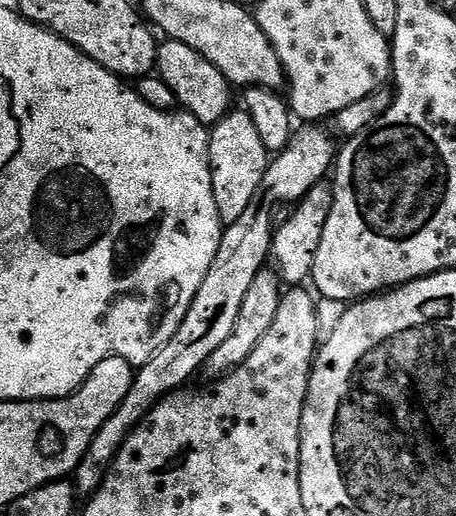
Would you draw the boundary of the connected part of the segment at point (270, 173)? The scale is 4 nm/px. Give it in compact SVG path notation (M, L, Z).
M305 123L293 131L292 141L281 152L275 153L262 178L262 186L258 186L258 194L254 194L249 208L242 213L242 218L238 218L238 222L225 227L218 254L214 254L214 262L210 262L210 270L206 270L206 278L202 278L198 294L194 294L194 302L182 326L178 326L174 338L170 338L166 346L162 346L146 363L135 369L126 398L122 398L115 414L106 418L106 422L90 442L86 454L78 462L74 473L77 497L91 498L100 489L112 459L116 457L132 429L143 422L144 415L154 407L157 400L163 400L171 392L181 391L191 381L188 379L199 368L201 371L207 365L210 354L214 354L214 350L218 350L218 346L222 346L222 342L230 338L234 322L238 322L242 298L246 298L246 290L250 290L250 282L254 282L256 275L265 271L269 263L274 231L272 215L276 212L276 204L295 205L314 185L327 177L324 176L327 172L329 175L333 171L338 144L332 141L333 133L329 132L319 123Z

